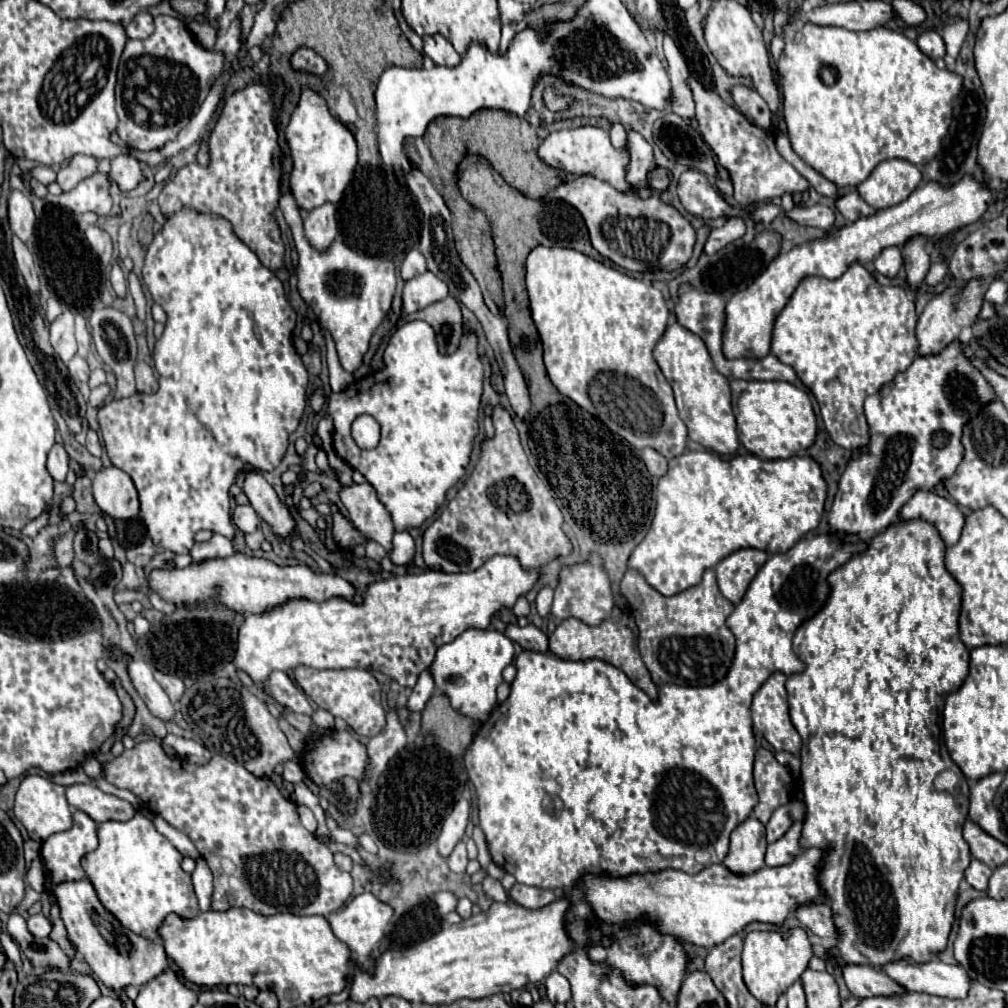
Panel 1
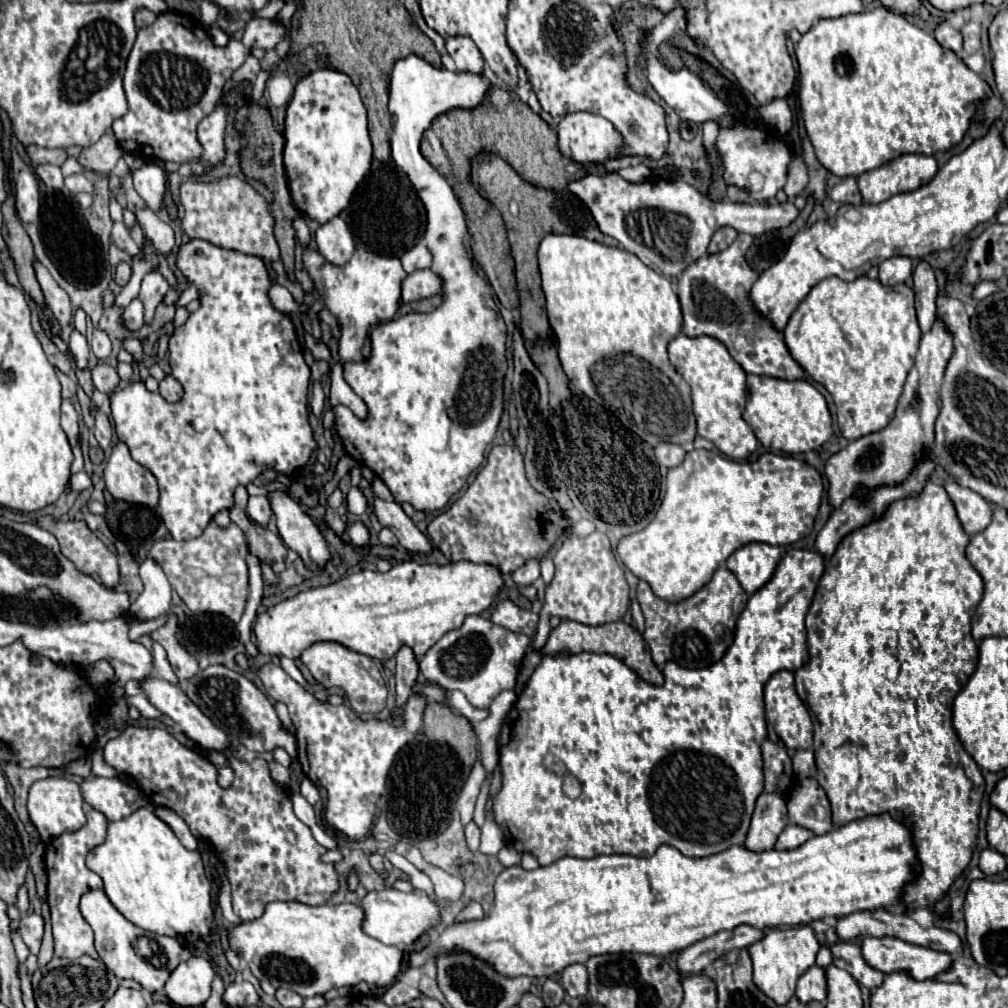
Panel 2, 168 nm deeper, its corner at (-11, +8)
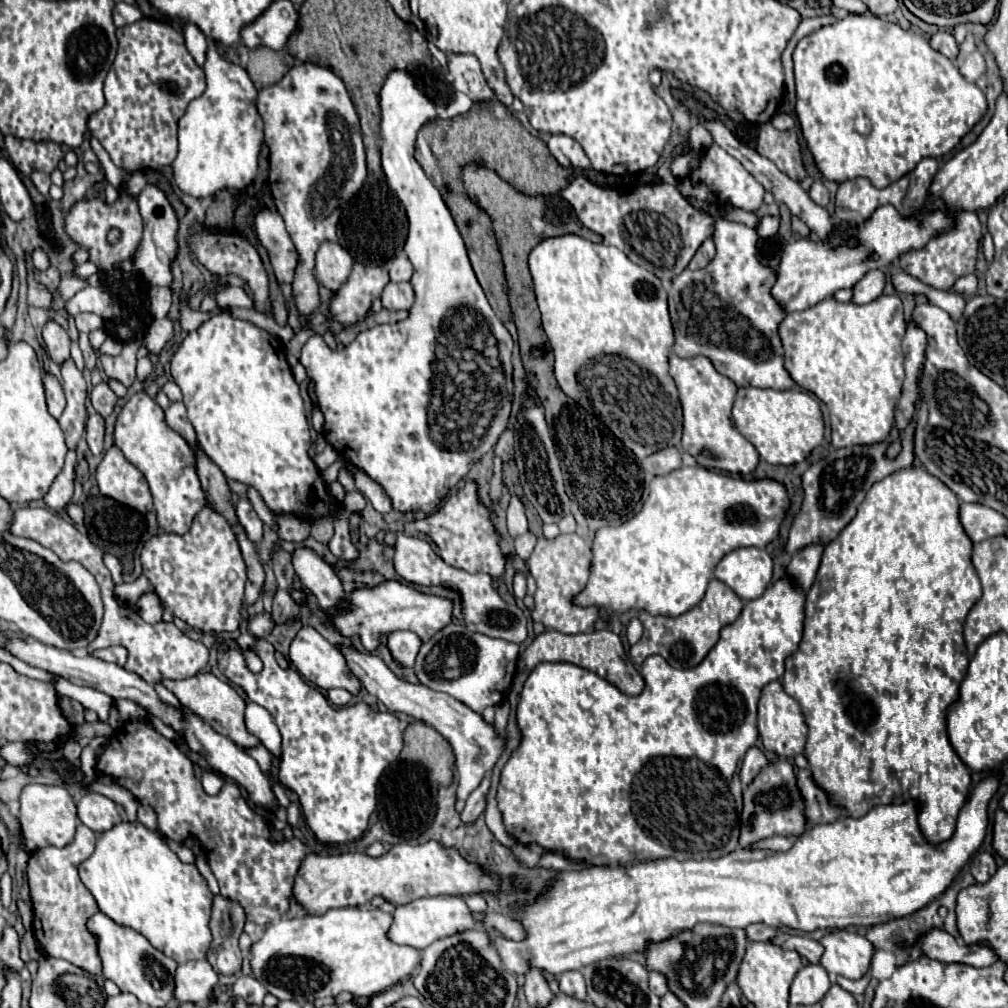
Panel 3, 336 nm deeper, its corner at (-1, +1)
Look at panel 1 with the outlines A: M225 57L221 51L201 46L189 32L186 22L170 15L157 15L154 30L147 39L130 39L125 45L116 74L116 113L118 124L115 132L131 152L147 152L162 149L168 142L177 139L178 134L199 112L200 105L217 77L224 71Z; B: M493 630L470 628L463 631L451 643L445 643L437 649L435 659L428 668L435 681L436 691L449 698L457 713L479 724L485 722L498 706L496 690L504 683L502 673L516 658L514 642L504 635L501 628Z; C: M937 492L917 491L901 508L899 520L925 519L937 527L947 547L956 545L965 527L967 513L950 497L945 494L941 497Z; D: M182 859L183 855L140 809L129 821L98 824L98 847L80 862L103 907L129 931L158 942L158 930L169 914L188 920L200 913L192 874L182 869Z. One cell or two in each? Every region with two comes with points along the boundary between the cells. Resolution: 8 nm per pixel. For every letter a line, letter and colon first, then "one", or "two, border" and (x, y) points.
A: one
B: one
C: one
D: one

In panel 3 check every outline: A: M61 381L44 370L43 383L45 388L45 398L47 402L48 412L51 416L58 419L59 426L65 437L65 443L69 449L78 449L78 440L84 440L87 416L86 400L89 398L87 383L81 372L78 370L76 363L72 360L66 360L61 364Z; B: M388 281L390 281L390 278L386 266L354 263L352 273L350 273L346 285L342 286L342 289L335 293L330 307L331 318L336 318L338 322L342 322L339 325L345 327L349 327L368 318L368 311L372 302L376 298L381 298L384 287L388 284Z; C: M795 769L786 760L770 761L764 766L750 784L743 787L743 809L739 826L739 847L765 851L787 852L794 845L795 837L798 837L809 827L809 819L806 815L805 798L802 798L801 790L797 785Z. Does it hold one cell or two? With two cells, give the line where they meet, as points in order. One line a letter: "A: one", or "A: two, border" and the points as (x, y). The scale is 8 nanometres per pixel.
A: two, border (61, 381), (65, 405), (59, 418)
B: one
C: two, border (794, 837), (773, 835), (760, 839), (748, 846)

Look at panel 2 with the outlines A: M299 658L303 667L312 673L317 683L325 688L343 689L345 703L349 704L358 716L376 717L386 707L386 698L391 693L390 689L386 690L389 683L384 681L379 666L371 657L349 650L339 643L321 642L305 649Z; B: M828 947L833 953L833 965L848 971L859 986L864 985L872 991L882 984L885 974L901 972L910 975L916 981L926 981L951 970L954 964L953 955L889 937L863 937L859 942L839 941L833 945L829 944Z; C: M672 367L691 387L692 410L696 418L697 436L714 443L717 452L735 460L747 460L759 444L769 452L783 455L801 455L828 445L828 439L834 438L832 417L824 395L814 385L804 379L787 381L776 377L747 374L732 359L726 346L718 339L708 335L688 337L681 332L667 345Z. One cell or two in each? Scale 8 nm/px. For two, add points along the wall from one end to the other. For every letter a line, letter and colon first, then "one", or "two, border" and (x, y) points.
A: one
B: two, border (859, 942), (863, 958), (871, 966), (885, 973)
C: two, border (747, 374), (745, 381), (746, 402), (742, 418), (759, 443)

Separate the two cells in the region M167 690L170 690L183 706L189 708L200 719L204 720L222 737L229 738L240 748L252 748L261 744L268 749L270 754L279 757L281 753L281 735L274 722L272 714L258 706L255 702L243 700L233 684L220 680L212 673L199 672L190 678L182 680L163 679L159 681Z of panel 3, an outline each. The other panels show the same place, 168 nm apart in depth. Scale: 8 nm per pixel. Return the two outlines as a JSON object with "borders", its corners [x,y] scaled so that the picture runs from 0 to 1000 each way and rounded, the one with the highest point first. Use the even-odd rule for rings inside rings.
{"borders":[[[[197,667],[188,673],[181,675],[162,674],[158,676],[166,685],[169,685],[182,700],[188,702],[198,713],[202,714],[216,726],[220,731],[227,732],[234,737],[238,742],[250,742],[256,740],[259,736],[256,732],[246,726],[243,719],[243,694],[241,694],[231,679],[218,675],[210,668]]],[[[248,695],[243,698],[243,719],[246,726],[256,732],[268,748],[277,751],[279,729],[272,716],[272,711],[266,704],[256,700],[253,696]]]]}

